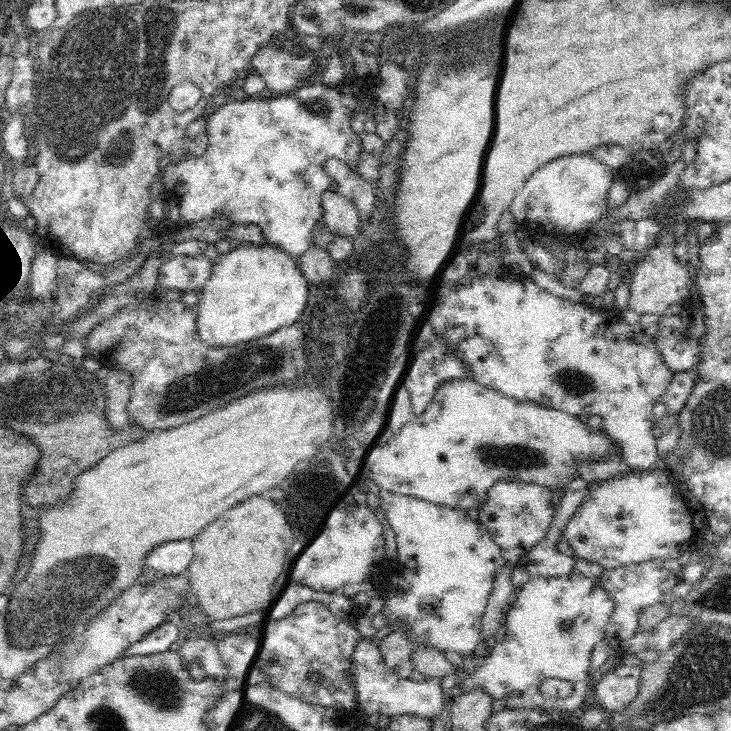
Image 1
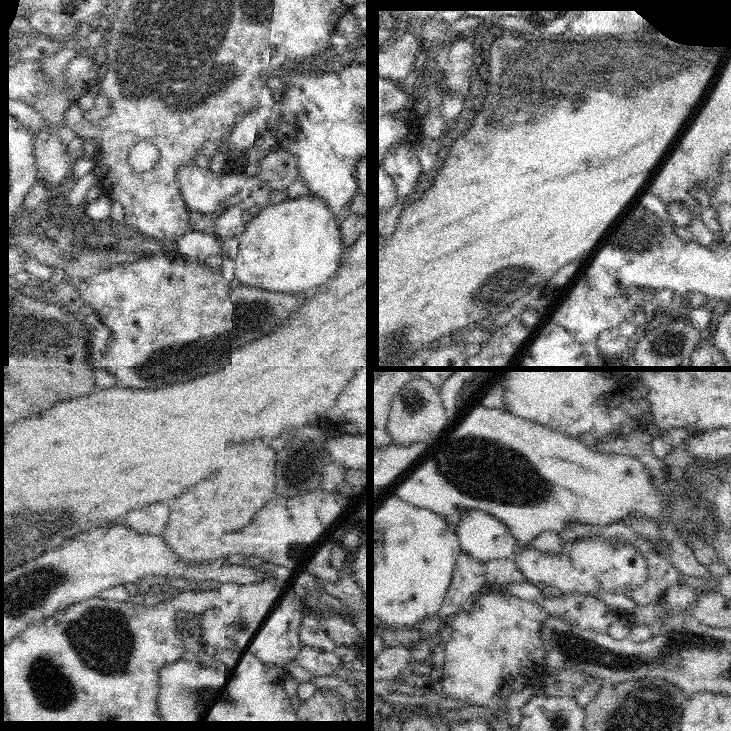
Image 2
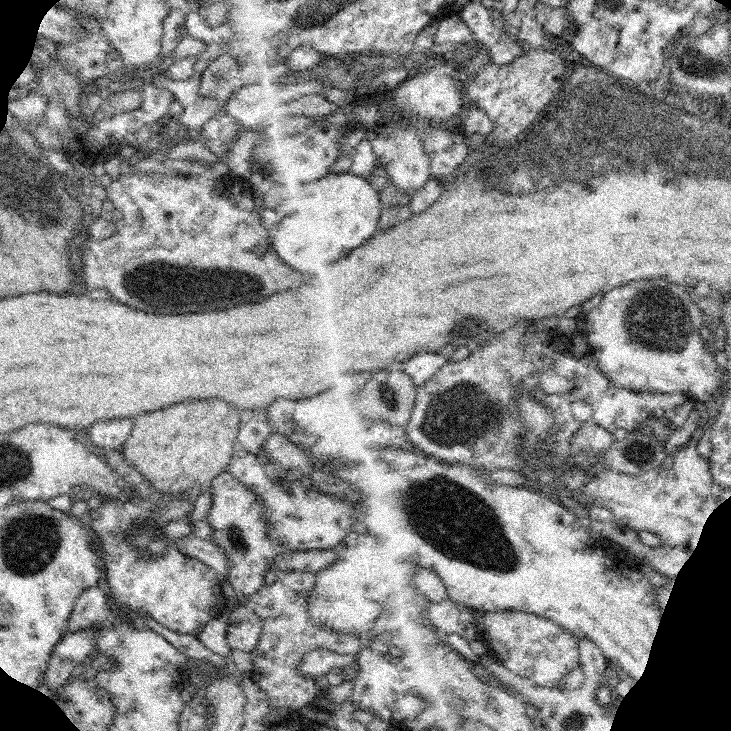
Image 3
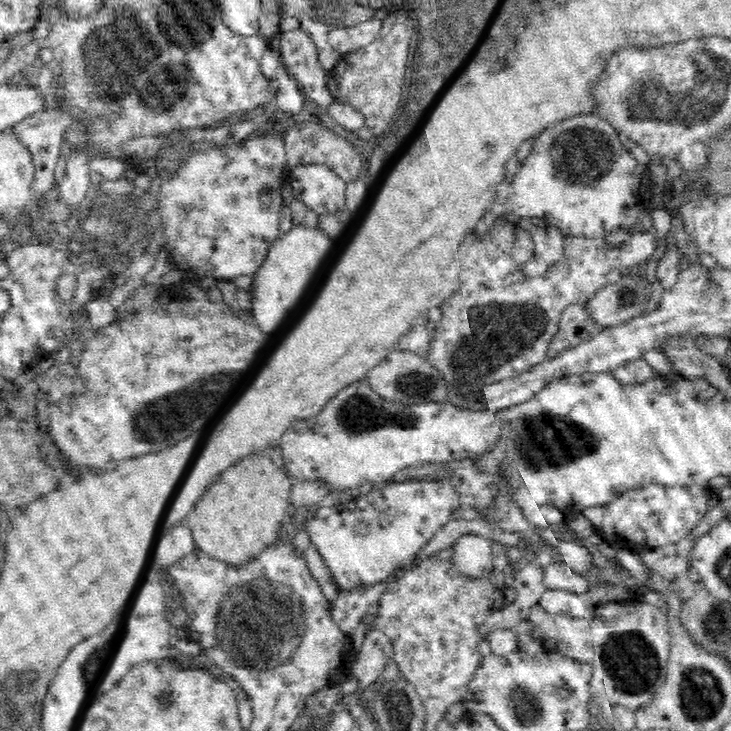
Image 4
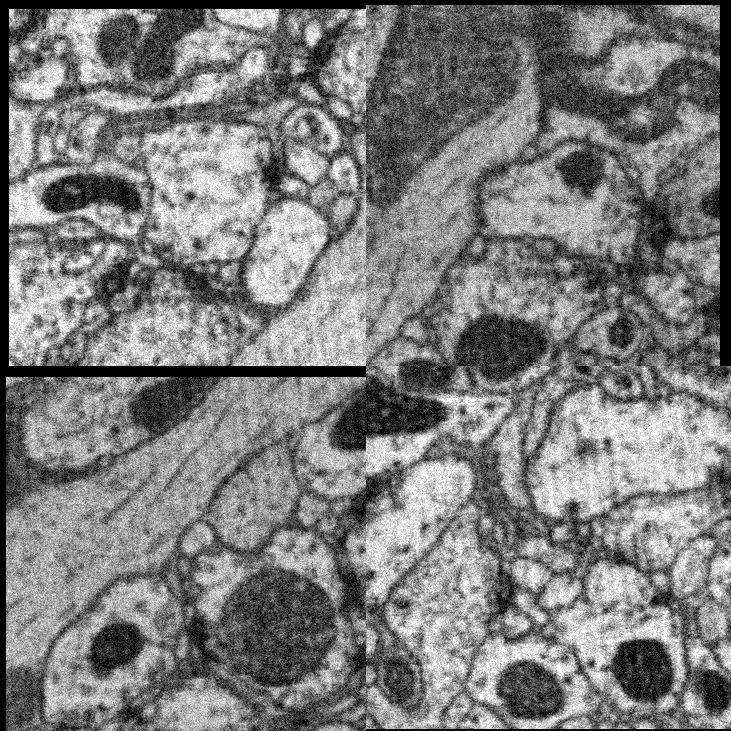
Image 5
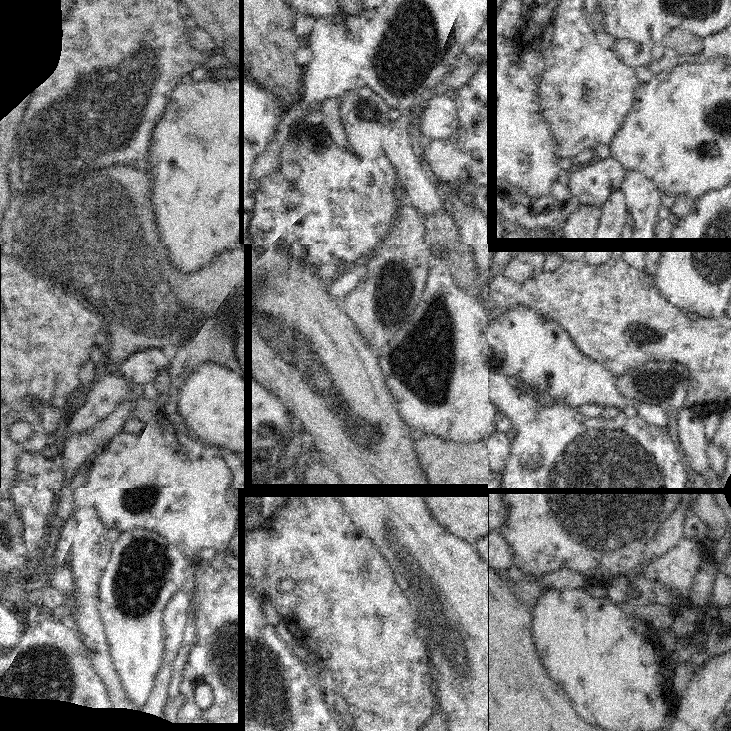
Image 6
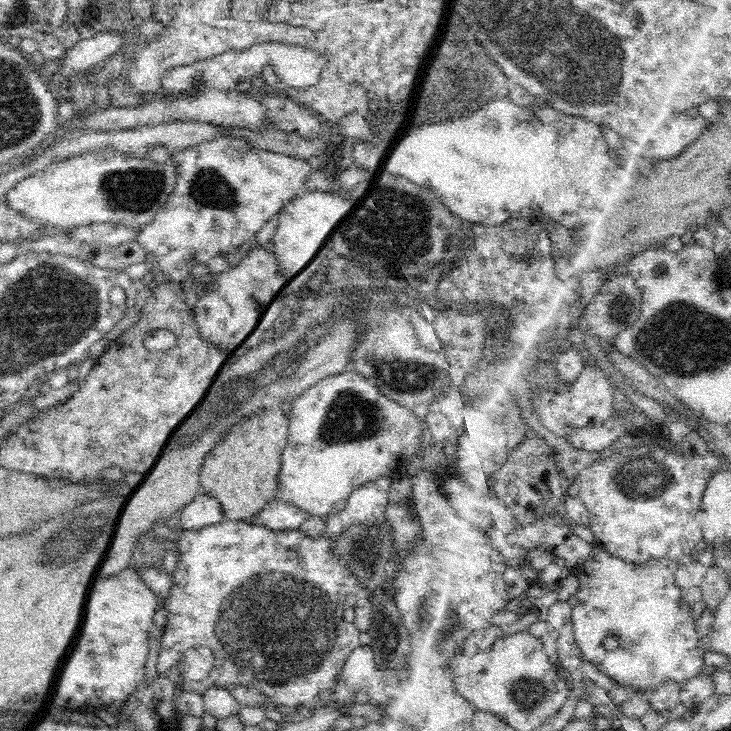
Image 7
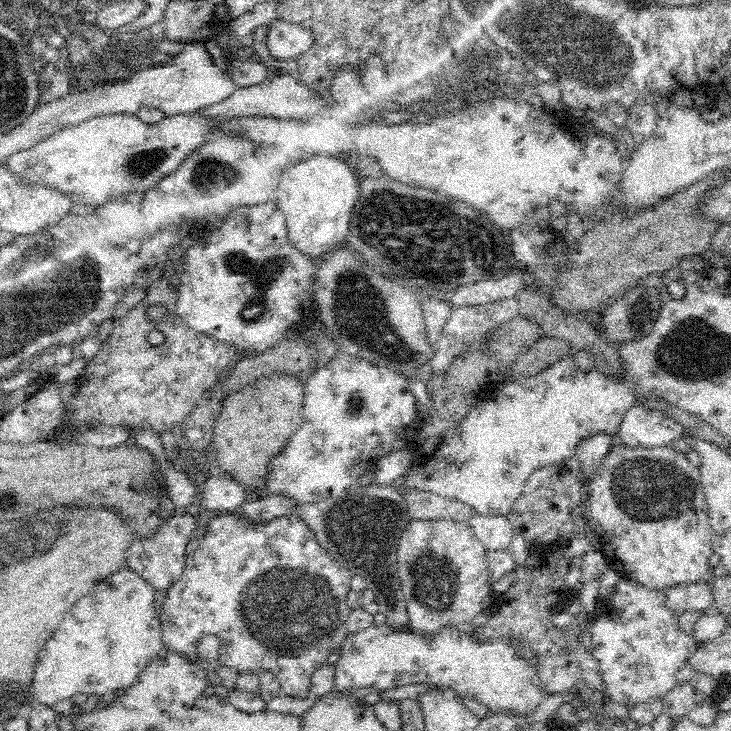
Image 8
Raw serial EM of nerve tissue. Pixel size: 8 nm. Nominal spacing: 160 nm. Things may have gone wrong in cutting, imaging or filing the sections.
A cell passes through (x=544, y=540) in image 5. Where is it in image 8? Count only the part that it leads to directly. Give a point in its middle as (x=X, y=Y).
(x=495, y=534)

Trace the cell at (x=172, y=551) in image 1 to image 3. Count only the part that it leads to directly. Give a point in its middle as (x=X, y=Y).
(x=113, y=435)

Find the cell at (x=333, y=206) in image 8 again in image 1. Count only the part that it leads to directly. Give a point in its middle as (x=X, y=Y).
(x=257, y=289)

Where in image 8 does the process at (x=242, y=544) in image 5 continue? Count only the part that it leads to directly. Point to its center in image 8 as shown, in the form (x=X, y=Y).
(x=254, y=425)

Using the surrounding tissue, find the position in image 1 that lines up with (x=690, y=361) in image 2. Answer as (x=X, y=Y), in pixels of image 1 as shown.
(x=676, y=300)

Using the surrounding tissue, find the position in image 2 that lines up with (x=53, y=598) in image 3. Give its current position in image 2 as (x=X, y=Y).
(x=152, y=689)

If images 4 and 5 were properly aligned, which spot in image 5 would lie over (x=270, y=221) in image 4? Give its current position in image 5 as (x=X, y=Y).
(x=252, y=205)

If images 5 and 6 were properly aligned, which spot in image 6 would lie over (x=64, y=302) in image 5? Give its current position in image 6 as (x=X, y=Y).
(x=254, y=660)

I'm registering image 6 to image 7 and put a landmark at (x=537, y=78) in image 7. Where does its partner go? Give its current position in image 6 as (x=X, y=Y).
(x=110, y=144)

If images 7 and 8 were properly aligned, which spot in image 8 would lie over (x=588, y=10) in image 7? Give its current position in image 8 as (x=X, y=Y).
(x=608, y=19)

